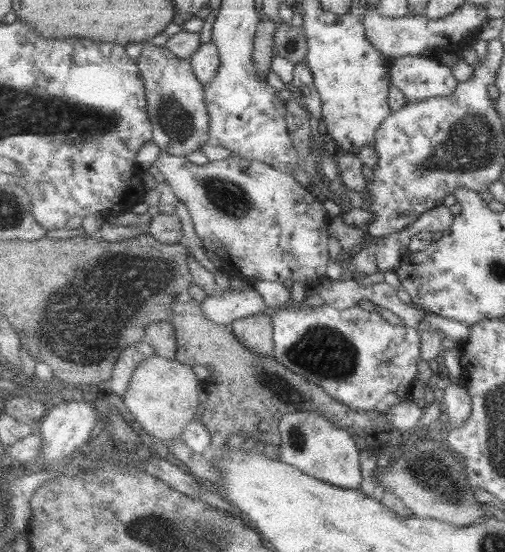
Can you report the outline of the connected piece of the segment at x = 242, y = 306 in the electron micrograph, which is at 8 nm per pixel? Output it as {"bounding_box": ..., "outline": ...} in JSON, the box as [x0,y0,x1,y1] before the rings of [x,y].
{"bounding_box":[201,287,269,324],"outline":[[[254,287],[247,291],[228,290],[209,295],[201,302],[204,315],[215,324],[229,324],[248,316],[262,314],[269,307]]]}

